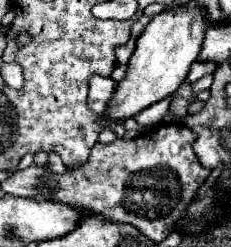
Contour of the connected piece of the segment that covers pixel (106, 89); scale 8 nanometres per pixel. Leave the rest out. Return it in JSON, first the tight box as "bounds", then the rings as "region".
{"bounds":[89,76,117,114],"region":[[[93,76],[89,80],[89,108],[95,112],[95,114],[105,114],[107,108],[109,108],[109,102],[115,94],[115,88],[117,84],[111,80],[111,78],[103,78],[103,76]]]}

